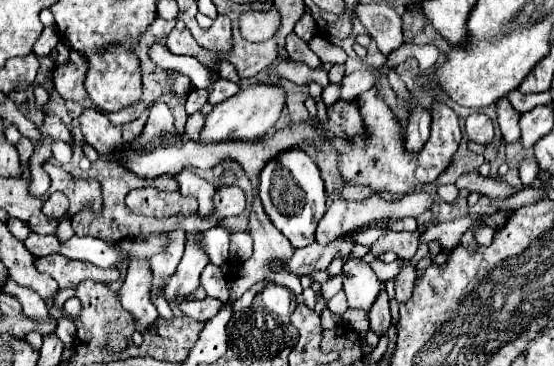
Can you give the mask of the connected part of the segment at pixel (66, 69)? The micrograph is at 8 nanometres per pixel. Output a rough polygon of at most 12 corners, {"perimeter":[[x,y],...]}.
{"perimeter":[[71,51],[53,73],[55,91],[83,107],[93,103],[83,87],[87,59]]}

